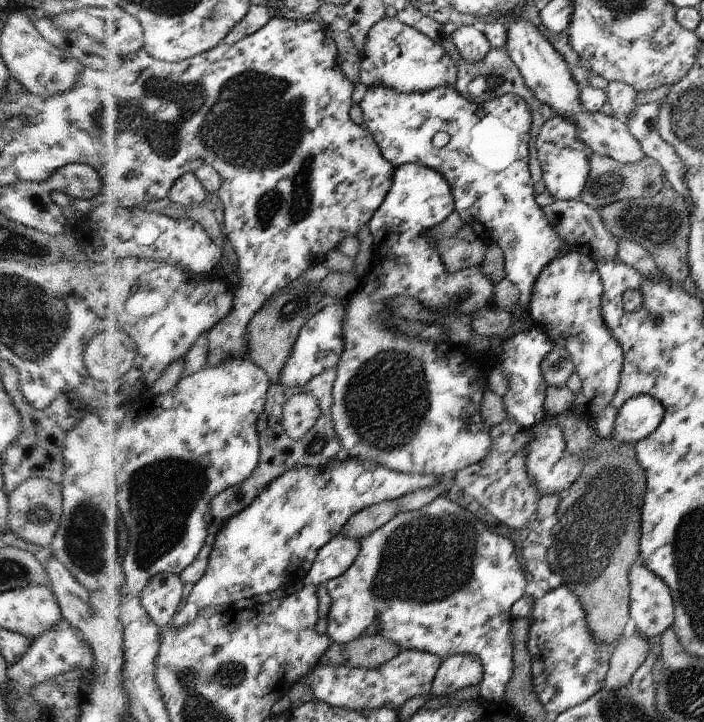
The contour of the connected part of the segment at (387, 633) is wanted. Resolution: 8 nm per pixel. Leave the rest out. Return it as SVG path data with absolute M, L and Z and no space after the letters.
M438 495L427 505L415 511L402 511L396 513L384 526L374 531L369 537L361 540L361 552L358 553L354 566L341 577L328 583L329 591L333 596L333 607L329 614L329 630L325 632L333 638L334 643L348 644L354 639L372 635L382 635L389 641L395 642L402 651L424 651L433 655L438 655L442 660L453 655L471 654L481 659L484 664L484 678L480 682L480 694L483 700L502 701L506 685L512 676L512 644L510 644L510 606L516 604L516 600L521 600L524 596L526 586L526 576L520 568L516 546L512 540L508 540L502 534L490 532L482 524L481 519L476 516L476 512L466 508L463 504L457 504L448 497Z

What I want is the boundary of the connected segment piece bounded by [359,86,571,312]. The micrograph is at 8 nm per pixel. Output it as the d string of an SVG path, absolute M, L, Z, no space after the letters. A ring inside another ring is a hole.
M370 86L359 106L363 114L363 126L374 135L385 159L389 159L396 168L409 163L421 163L440 171L449 180L453 188L456 212L463 224L470 226L489 245L502 249L505 256L505 278L519 288L520 305L528 312L540 274L548 268L550 262L570 251L571 247L542 210L534 194L528 160L532 118L525 99L515 94L506 94L493 101L474 99L470 102L465 96L458 94L454 86L434 88L424 94L404 94L386 86ZM438 132L448 134L448 143L442 148L436 148L432 143Z

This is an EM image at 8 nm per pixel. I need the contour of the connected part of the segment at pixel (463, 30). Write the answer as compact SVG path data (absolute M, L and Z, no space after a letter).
M474 25L454 28L450 35L466 62L480 62L490 52L489 39Z

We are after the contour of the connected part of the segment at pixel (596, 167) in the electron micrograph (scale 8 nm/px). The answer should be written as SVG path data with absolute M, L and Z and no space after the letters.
M593 153L590 157L589 180L586 181L585 189L582 190L579 198L582 202L599 211L604 206L610 206L610 204L616 204L616 202L623 200L654 196L666 184L663 169L651 157L640 160L638 164L622 164L622 162L618 162L609 156Z

